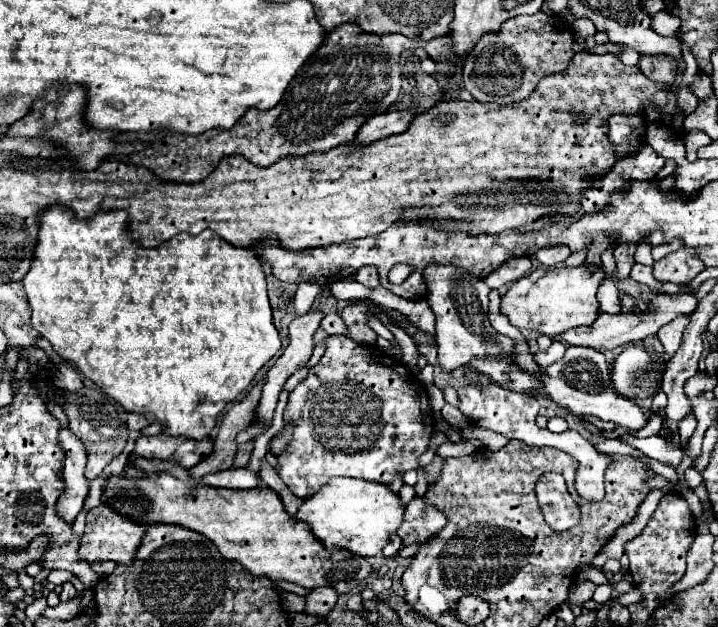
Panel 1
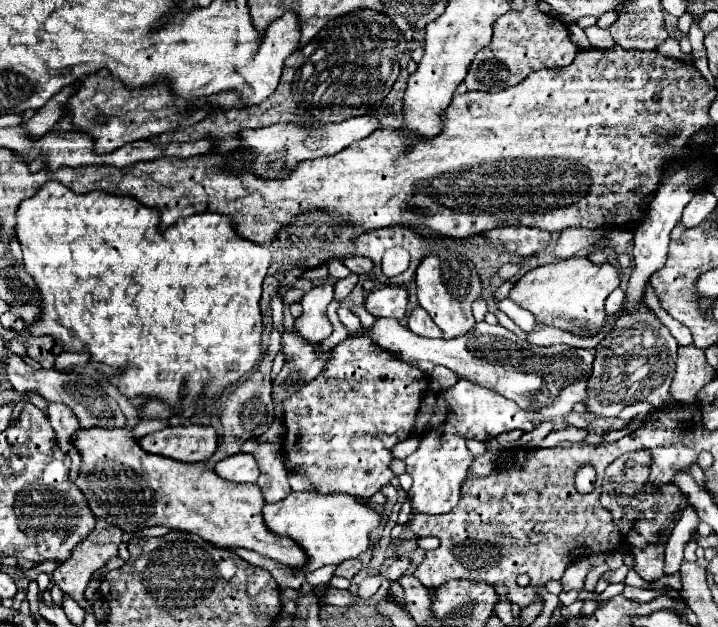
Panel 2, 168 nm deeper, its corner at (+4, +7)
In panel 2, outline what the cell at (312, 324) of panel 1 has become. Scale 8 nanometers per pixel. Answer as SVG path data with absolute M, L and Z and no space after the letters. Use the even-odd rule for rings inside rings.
M325 282L321 286L315 286L309 292L305 292L305 296L301 300L303 316L295 320L295 328L303 338L317 342L317 340L325 340L331 336L333 328L331 328L329 318L325 316L325 310L331 300L333 300L331 282Z

